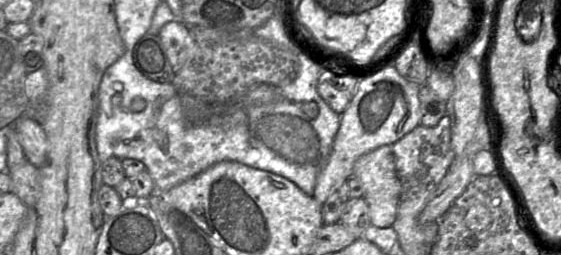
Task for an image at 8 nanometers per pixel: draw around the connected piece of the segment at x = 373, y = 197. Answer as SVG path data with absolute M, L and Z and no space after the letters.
M383 145L359 157L354 164L352 177L357 177L362 183L371 224L380 228L391 227L397 217L401 195L401 181L396 171L393 146Z

